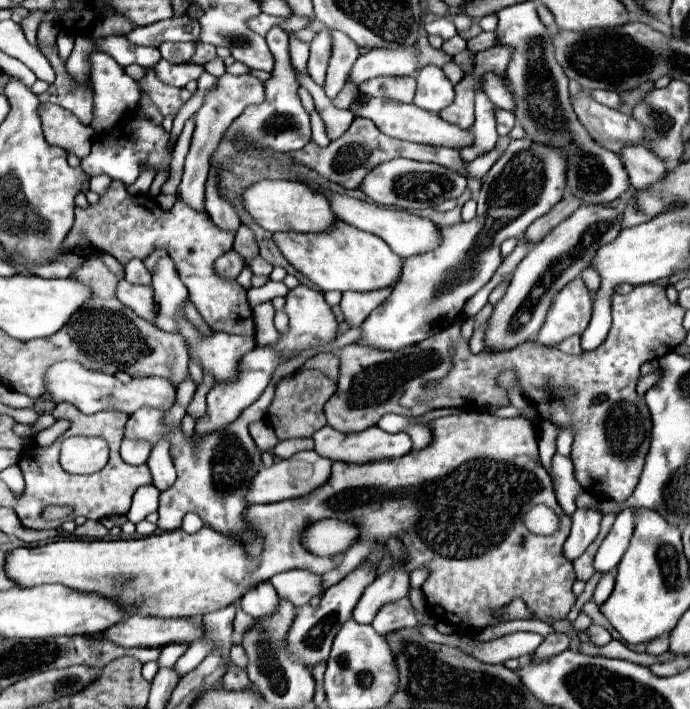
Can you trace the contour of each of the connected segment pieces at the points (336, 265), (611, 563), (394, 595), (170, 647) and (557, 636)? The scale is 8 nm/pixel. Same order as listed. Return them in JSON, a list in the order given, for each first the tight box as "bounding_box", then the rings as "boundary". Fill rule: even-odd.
[{"bounding_box":[275,222,403,292],"boundary":[[[339,222],[331,232],[311,236],[311,234],[297,234],[297,232],[277,232],[275,242],[283,256],[313,284],[317,284],[323,292],[339,290],[339,292],[371,292],[381,288],[391,288],[401,278],[403,258],[397,256],[385,240],[375,234],[363,232],[353,228],[345,222]],[[371,286],[371,288],[363,288]]]},{"bounding_box":[595,508,635,572],"boundary":[[[627,508],[627,510],[621,510],[617,514],[617,520],[611,528],[611,532],[607,534],[607,538],[603,540],[597,556],[595,556],[595,570],[597,572],[609,572],[609,570],[615,570],[617,564],[621,562],[627,546],[629,546],[629,540],[631,540],[631,534],[633,534],[633,526],[635,526],[635,518],[633,518],[633,508]]]},{"bounding_box":[353,566,409,624],"boundary":[[[395,566],[383,576],[377,576],[361,594],[355,610],[353,610],[353,620],[359,624],[371,624],[375,618],[375,612],[387,604],[387,600],[397,600],[409,594],[409,574],[401,568]]]},{"bounding_box":[157,644,187,668],"boundary":[[[167,644],[167,646],[163,646],[163,648],[161,648],[161,654],[159,654],[159,658],[157,658],[159,668],[173,668],[173,664],[175,664],[177,658],[185,652],[185,648],[187,648],[187,646],[183,646],[183,644]]]},{"bounding_box":[535,632,571,660],"boundary":[[[551,632],[549,636],[545,636],[543,644],[535,650],[535,660],[545,660],[545,658],[551,658],[551,656],[567,650],[569,642],[571,642],[571,638],[567,634]]]}]

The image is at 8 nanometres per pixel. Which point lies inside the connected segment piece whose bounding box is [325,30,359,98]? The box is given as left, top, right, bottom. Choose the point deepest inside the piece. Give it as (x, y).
(344, 52)

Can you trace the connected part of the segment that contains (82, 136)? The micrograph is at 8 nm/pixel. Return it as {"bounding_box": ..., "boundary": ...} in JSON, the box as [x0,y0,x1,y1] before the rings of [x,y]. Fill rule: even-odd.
{"bounding_box":[39,104,95,158],"boundary":[[[43,104],[39,114],[49,144],[61,146],[67,152],[77,154],[79,158],[85,158],[91,152],[95,136],[95,130],[91,126],[83,126],[77,116],[53,104]]]}

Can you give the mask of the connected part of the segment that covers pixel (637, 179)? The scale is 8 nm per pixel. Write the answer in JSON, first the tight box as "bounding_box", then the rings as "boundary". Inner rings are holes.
{"bounding_box":[619,144,669,188],"boundary":[[[627,144],[621,148],[619,154],[633,188],[645,188],[647,184],[653,184],[655,180],[659,180],[659,176],[665,176],[669,170],[663,160],[659,160],[655,154],[651,154],[651,150],[639,144]]]}

